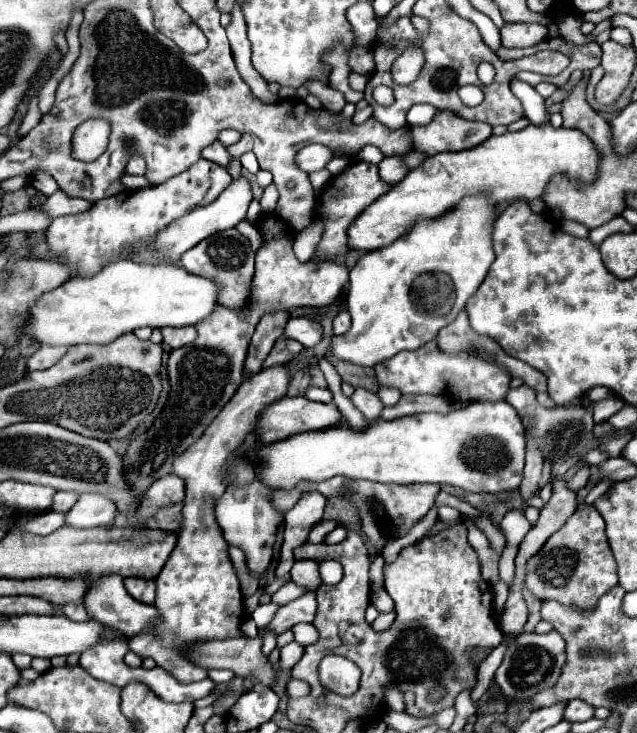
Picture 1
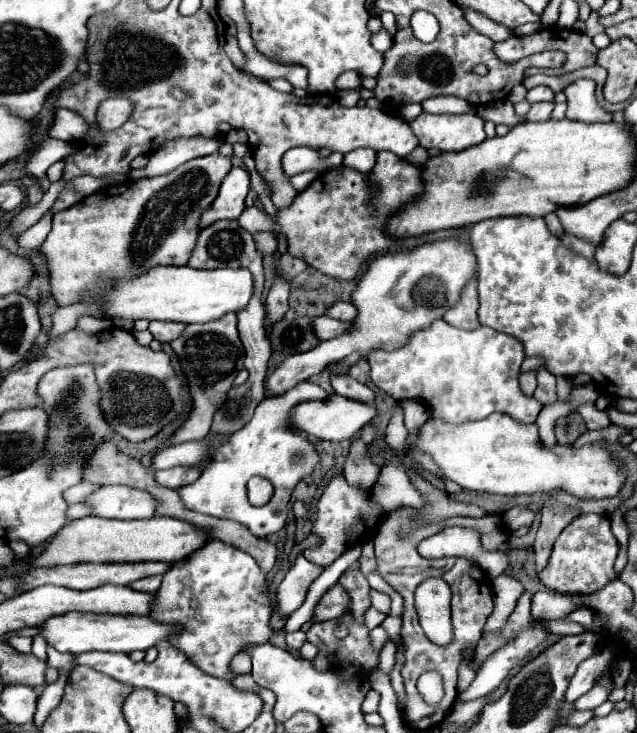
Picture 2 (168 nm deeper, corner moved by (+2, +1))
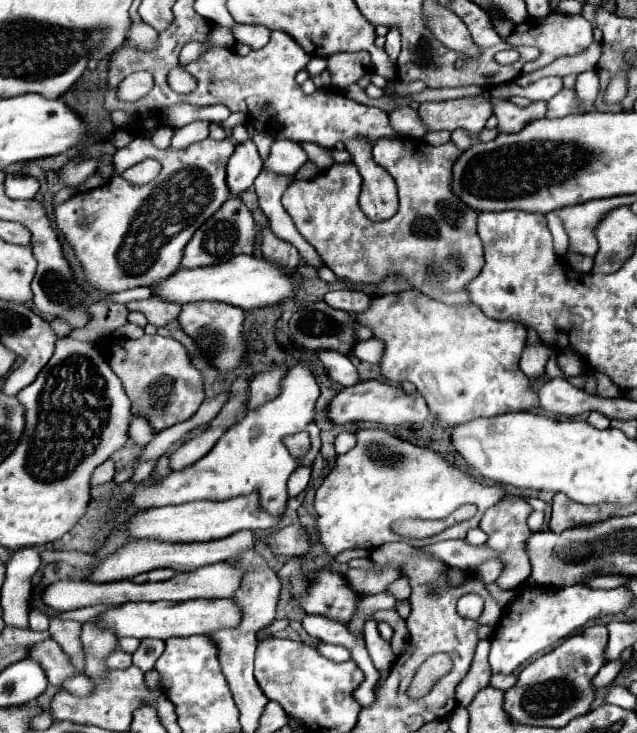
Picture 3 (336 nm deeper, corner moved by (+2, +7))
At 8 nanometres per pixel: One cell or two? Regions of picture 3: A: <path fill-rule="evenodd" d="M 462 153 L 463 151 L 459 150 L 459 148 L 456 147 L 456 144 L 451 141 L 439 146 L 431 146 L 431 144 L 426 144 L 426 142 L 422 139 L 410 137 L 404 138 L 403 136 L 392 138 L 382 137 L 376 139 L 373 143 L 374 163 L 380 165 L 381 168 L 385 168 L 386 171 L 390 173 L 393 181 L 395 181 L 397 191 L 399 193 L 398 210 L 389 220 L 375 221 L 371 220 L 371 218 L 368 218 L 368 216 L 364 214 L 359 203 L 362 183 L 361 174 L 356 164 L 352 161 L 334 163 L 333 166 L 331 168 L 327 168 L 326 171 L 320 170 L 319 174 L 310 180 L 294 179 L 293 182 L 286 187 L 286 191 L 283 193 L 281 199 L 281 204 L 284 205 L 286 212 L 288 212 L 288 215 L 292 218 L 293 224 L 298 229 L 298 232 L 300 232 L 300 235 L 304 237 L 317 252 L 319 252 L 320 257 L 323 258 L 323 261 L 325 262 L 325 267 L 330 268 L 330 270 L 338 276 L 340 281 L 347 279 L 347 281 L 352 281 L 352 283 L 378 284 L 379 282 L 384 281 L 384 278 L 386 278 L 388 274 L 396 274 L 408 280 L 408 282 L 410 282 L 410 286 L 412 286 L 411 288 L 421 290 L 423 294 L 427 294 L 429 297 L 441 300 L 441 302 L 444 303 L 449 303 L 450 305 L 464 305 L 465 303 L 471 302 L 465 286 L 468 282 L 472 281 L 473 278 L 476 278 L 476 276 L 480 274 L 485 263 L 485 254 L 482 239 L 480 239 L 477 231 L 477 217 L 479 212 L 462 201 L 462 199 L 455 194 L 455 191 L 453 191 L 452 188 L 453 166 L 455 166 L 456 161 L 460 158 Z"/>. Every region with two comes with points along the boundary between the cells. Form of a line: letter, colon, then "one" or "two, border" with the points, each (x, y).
A: one

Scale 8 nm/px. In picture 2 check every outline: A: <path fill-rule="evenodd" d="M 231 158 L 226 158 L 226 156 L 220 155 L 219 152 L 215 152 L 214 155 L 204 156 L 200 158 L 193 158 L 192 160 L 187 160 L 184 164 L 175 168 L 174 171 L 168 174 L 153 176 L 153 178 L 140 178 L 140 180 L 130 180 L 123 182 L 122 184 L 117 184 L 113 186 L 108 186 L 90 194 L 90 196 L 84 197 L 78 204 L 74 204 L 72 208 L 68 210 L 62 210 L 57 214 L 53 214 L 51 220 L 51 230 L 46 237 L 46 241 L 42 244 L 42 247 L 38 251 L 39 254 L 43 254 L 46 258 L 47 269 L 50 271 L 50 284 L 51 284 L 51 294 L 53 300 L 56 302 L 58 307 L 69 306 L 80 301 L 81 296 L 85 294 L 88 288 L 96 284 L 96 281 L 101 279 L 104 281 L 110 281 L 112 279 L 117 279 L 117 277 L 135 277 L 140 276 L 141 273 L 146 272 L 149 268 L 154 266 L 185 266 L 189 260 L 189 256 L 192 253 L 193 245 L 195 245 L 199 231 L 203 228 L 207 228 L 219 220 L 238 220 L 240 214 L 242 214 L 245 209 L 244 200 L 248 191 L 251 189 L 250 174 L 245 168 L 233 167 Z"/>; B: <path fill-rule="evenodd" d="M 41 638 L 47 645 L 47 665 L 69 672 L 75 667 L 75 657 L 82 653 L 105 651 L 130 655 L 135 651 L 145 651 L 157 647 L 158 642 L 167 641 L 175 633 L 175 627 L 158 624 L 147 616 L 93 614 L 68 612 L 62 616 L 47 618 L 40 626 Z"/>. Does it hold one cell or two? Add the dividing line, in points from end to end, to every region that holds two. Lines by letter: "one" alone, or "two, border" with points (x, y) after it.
A: two, border (233, 167), (223, 178), (219, 185), (218, 193), (199, 216), (196, 225), (198, 231)
B: two, border (47, 647), (51, 646), (58, 651), (75, 656)

